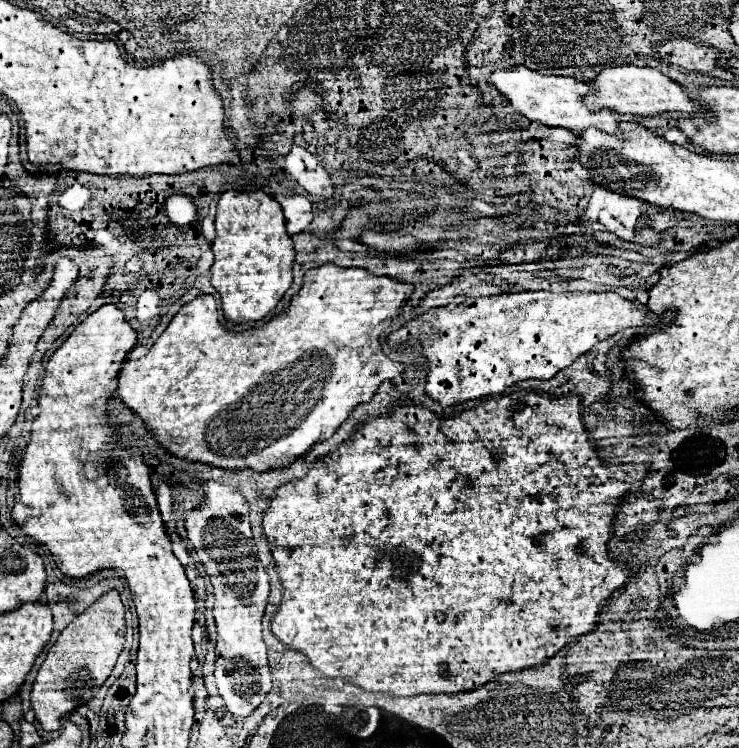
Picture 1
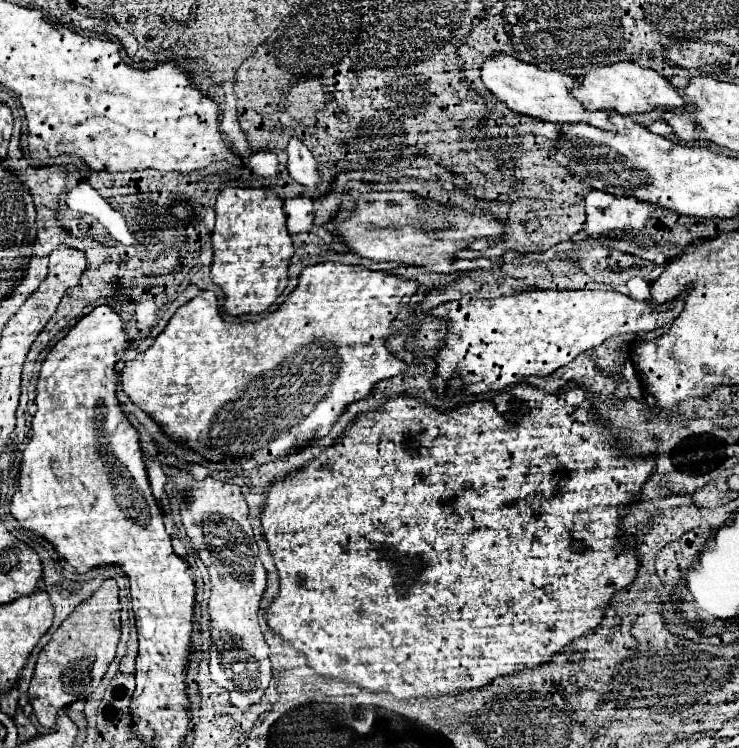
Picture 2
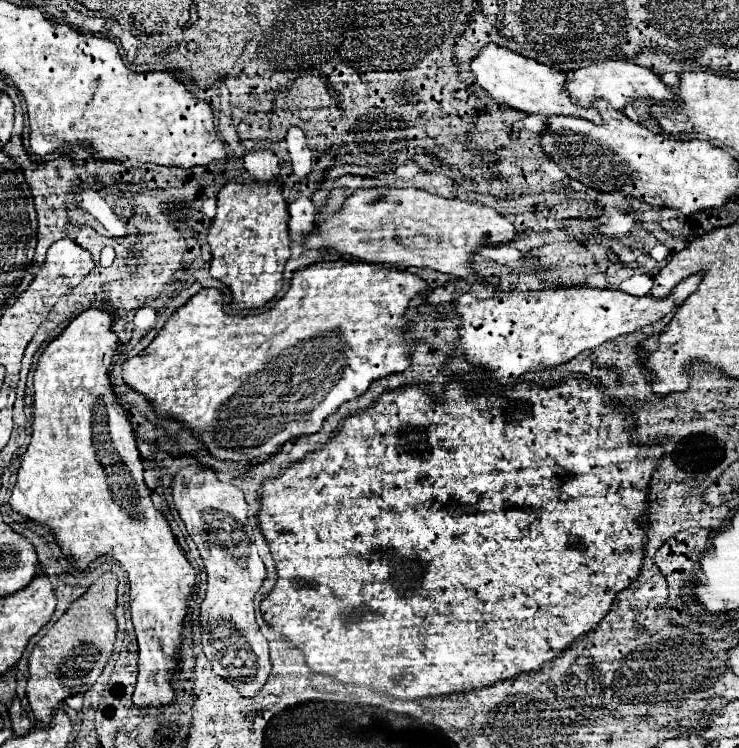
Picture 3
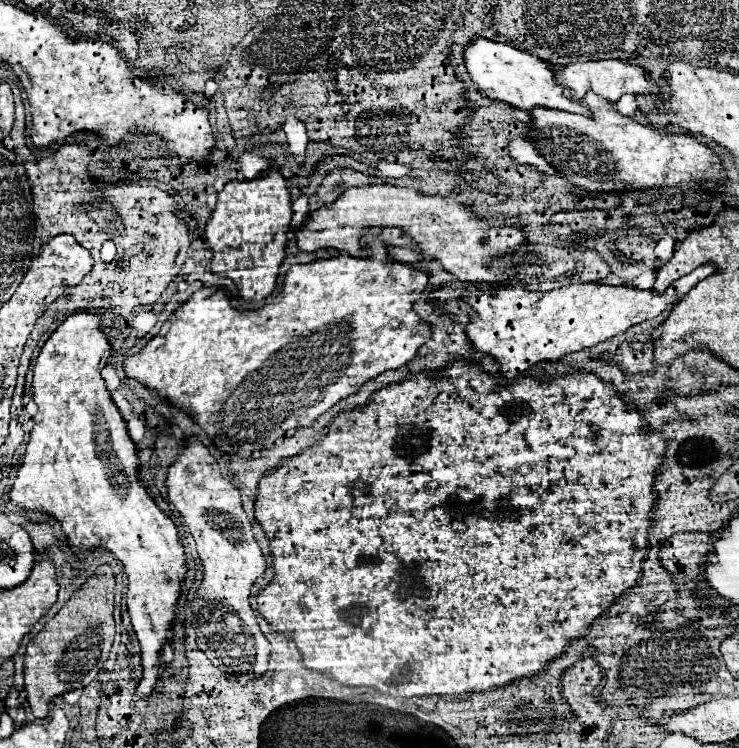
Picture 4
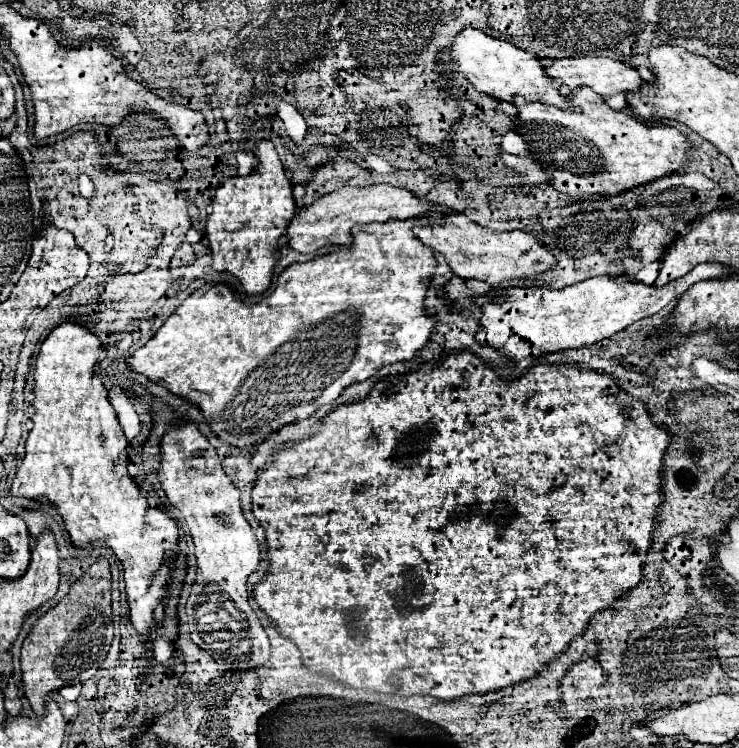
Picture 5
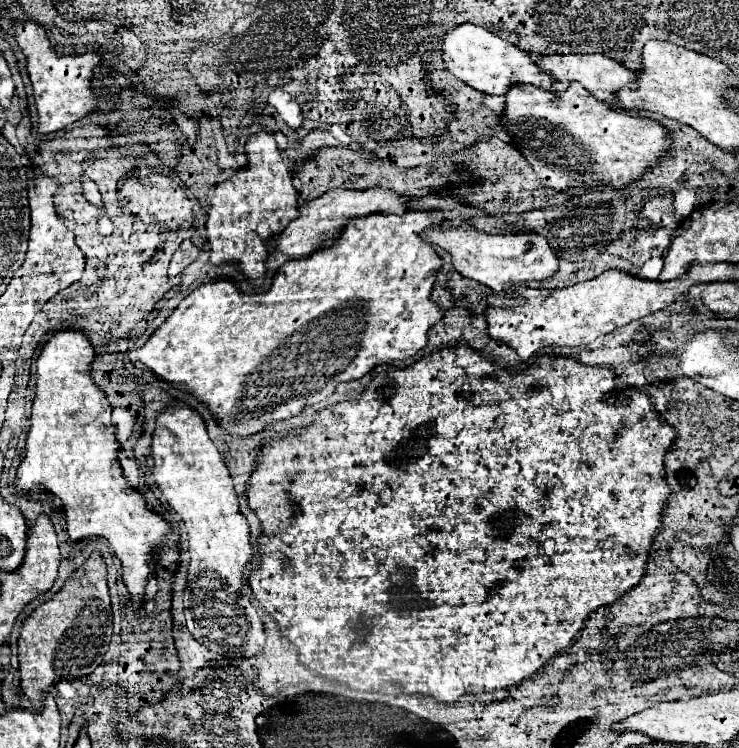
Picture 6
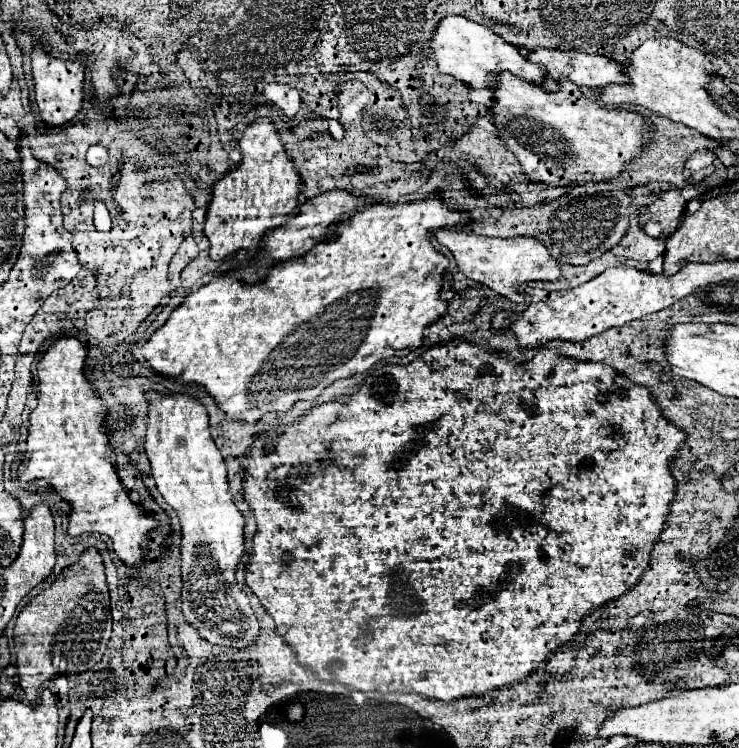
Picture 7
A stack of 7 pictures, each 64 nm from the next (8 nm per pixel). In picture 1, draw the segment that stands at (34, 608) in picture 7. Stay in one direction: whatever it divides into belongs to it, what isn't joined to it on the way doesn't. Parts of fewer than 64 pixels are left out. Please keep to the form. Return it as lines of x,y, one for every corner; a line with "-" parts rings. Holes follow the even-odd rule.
112,590
94,602
84,614
76,616
76,620
58,636
56,644
50,646
30,694
34,714
46,732
60,730
66,714
88,704
96,696
98,688
112,674
112,668
124,648
124,634
124,606
118,592

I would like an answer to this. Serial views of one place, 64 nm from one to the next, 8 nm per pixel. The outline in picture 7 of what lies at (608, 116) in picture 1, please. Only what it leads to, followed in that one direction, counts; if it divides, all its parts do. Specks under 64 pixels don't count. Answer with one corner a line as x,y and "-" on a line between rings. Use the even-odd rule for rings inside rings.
448,16
440,22
432,42
432,54
430,58
436,60
440,72
444,74
452,74
454,78
466,82
472,88
496,88
494,78
500,72
512,72
514,76
532,82
532,84
542,84
546,78
544,68
540,68
538,64
532,64
526,56
520,54
520,50
508,42
504,42
498,34
494,34
492,30
488,30
482,24
470,22
462,16

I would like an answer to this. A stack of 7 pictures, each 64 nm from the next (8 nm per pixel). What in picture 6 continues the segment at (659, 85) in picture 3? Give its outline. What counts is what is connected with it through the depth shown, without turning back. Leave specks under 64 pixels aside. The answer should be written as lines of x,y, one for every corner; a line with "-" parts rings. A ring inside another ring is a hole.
602,54
542,56
538,66
556,80
564,84
580,82
590,92
618,92
624,86
632,86
636,80
636,72

